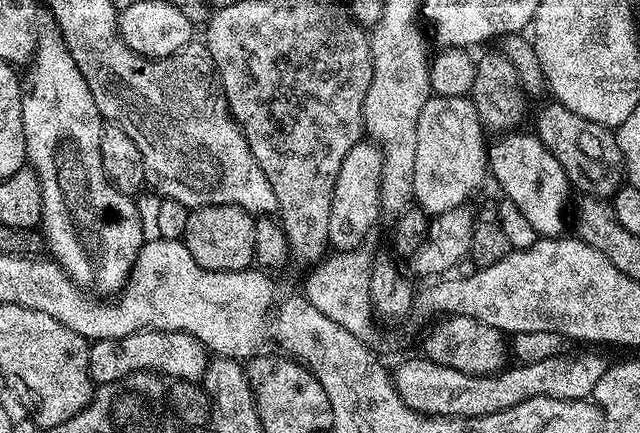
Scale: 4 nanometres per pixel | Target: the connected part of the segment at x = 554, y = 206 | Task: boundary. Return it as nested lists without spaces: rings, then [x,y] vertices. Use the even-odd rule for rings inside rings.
[[[518,131],[501,136],[488,145],[490,177],[504,188],[503,196],[521,209],[541,238],[559,237],[565,232],[564,208],[568,205],[570,182],[562,163],[531,132]]]

